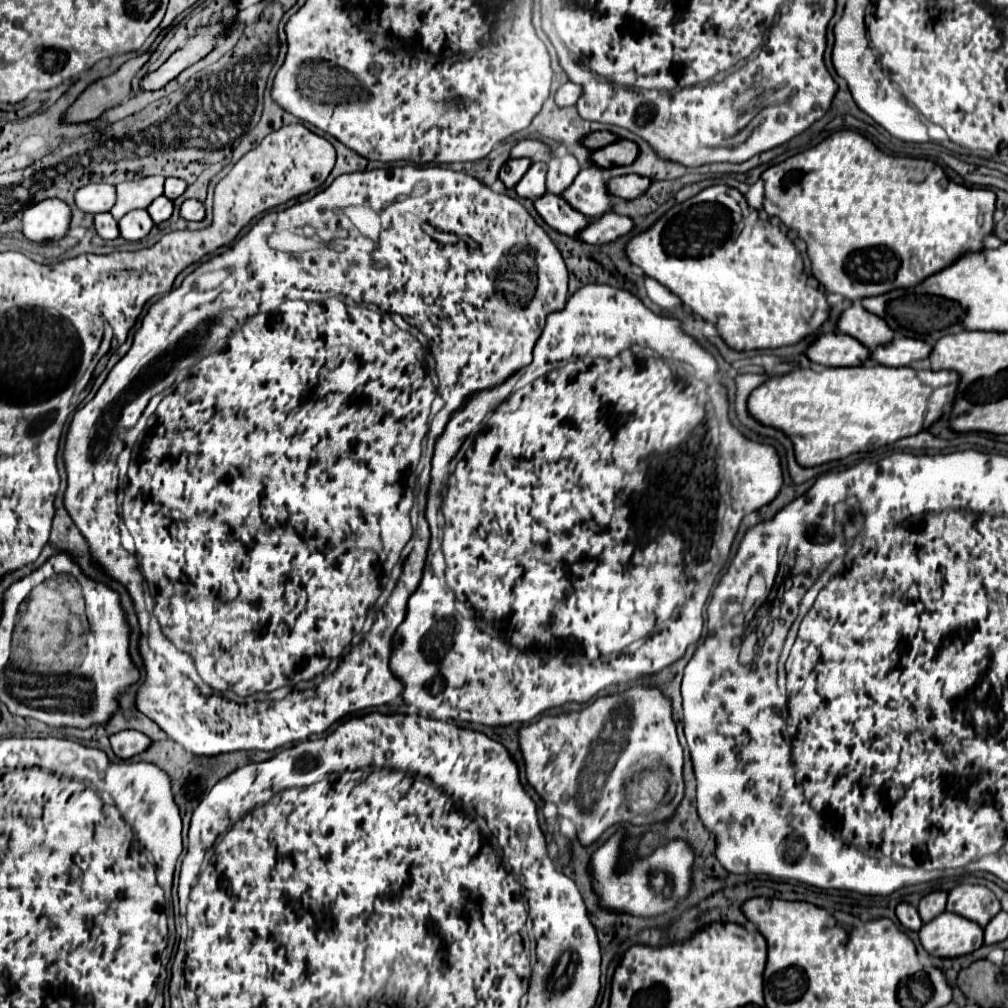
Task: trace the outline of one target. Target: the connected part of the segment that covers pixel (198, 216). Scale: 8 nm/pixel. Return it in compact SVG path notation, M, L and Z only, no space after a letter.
M185 200L183 206L181 206L181 216L185 220L195 220L195 222L203 220L205 218L203 202L199 202L199 200Z

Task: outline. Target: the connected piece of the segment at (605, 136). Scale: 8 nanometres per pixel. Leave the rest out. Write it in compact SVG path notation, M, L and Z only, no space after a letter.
M593 132L593 134L587 134L587 136L581 140L581 144L583 144L585 148L589 148L589 150L599 150L599 148L611 144L613 140L617 140L617 138L615 138L611 132Z

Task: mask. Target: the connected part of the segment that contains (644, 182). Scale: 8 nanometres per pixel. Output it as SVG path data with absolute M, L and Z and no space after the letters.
M617 176L617 178L609 178L607 180L607 192L611 196L623 198L623 200L633 200L639 198L647 188L649 188L651 180L647 180L645 176Z

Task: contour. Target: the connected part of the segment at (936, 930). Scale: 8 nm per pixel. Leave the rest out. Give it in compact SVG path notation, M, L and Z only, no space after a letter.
M951 912L939 914L919 930L923 948L937 958L957 958L971 954L983 946L983 930L963 916Z

